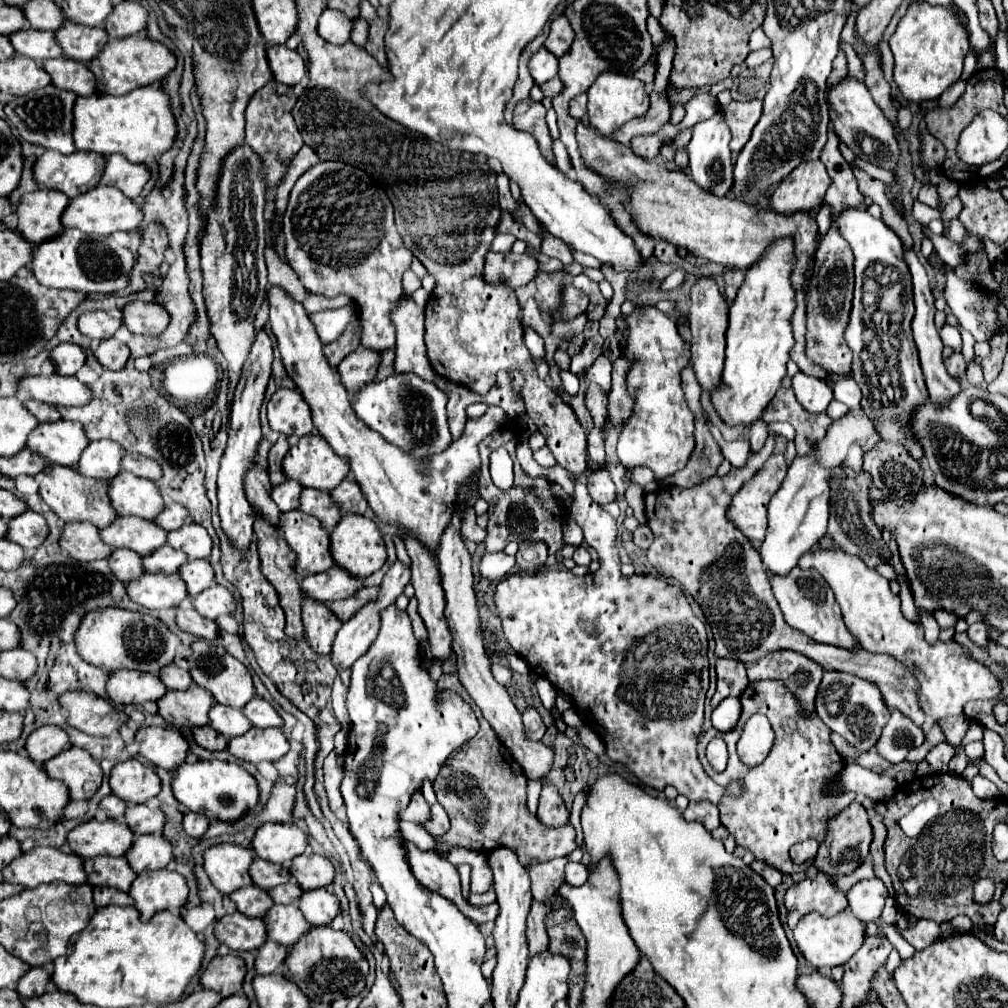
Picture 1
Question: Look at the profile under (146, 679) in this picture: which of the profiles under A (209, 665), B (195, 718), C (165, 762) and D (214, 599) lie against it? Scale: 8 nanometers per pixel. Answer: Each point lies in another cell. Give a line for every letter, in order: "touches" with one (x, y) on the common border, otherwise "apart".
A: apart
B: touches (162, 696)
C: apart
D: apart

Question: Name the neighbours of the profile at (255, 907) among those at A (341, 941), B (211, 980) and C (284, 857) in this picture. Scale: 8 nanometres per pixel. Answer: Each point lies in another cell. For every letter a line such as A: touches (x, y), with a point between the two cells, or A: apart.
A: apart
B: apart
C: apart

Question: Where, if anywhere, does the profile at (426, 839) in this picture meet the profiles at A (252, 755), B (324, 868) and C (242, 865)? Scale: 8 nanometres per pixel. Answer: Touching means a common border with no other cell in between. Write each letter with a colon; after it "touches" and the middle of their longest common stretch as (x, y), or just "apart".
A: apart
B: apart
C: apart

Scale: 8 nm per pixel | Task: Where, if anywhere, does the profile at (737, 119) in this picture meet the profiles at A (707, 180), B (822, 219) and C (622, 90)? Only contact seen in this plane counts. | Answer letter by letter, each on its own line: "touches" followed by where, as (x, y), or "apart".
A: touches (729, 132)
B: apart
C: apart

